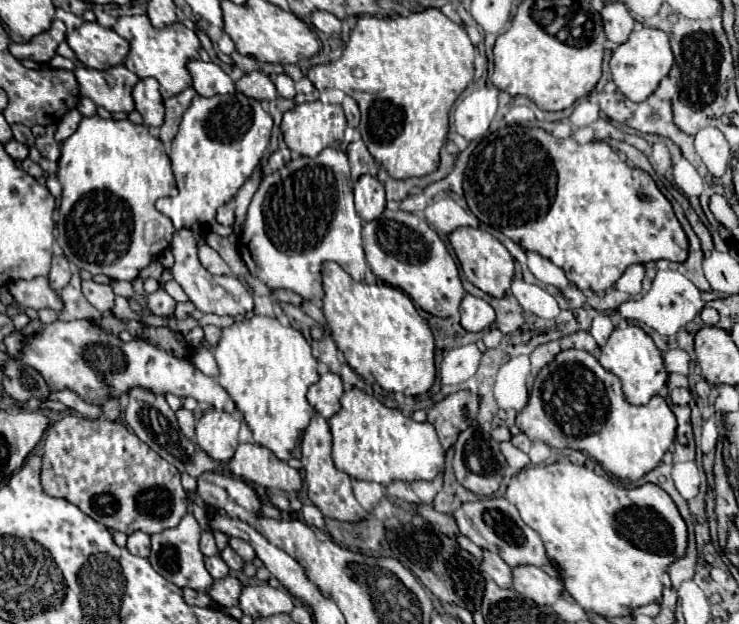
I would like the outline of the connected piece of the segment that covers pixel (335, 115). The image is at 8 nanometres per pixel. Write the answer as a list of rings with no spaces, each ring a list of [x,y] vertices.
[[[320,100],[316,102],[304,102],[294,106],[292,110],[288,110],[282,118],[282,134],[284,134],[284,142],[288,144],[288,148],[292,152],[298,152],[302,156],[318,156],[324,148],[332,146],[334,142],[340,142],[344,138],[344,130],[346,130],[346,118],[344,118],[344,110],[340,104],[322,104]]]

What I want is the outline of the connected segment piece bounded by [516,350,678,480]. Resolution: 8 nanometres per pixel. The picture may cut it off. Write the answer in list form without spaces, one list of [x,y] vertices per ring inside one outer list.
[[[564,350],[556,356],[554,362],[550,362],[534,382],[534,390],[530,392],[530,400],[522,412],[516,416],[516,426],[532,440],[532,442],[546,442],[554,448],[574,448],[580,452],[586,452],[594,460],[602,464],[602,468],[618,478],[628,480],[640,480],[644,474],[654,470],[662,456],[670,450],[674,438],[676,438],[676,416],[668,408],[666,400],[662,396],[654,396],[644,406],[632,406],[622,396],[622,384],[620,380],[604,370],[600,362],[584,352],[584,350]]]

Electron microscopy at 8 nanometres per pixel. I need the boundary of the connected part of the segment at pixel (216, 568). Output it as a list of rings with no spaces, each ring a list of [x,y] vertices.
[[[212,556],[212,558],[206,558],[206,568],[208,572],[212,574],[212,578],[226,578],[230,574],[230,568],[226,566],[226,562],[220,558],[220,556]]]

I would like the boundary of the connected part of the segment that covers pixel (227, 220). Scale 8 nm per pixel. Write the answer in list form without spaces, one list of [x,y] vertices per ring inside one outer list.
[[[224,204],[222,208],[218,208],[218,216],[216,220],[222,224],[222,226],[230,226],[234,222],[234,210],[230,204]]]

